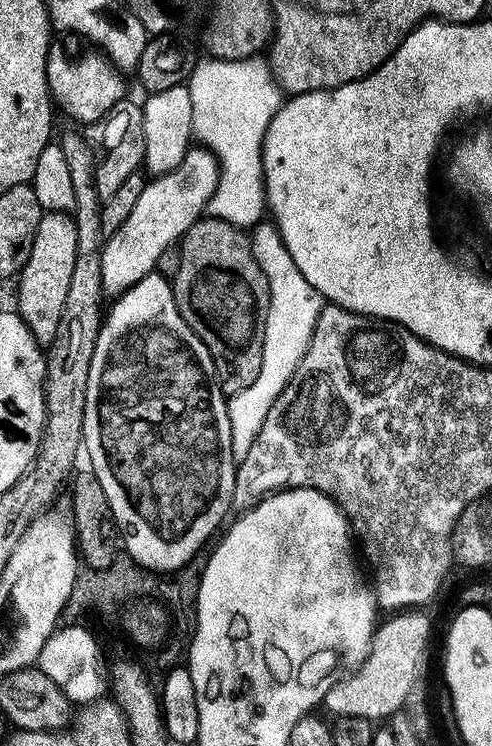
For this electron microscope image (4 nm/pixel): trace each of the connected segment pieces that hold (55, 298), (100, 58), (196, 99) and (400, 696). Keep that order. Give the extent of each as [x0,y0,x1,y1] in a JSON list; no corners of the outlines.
[[14,212,78,328],[46,43,125,125],[186,56,282,230],[323,610,432,722]]

